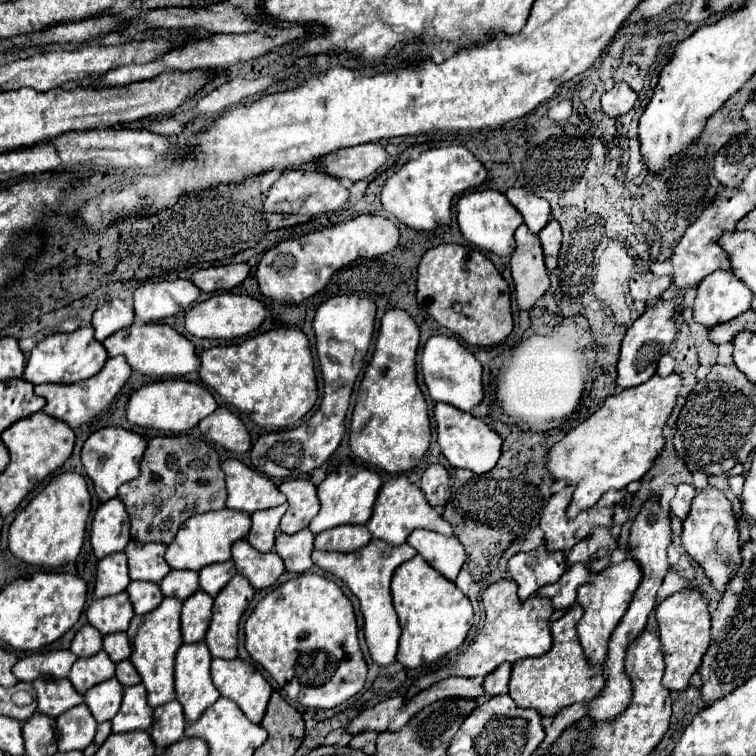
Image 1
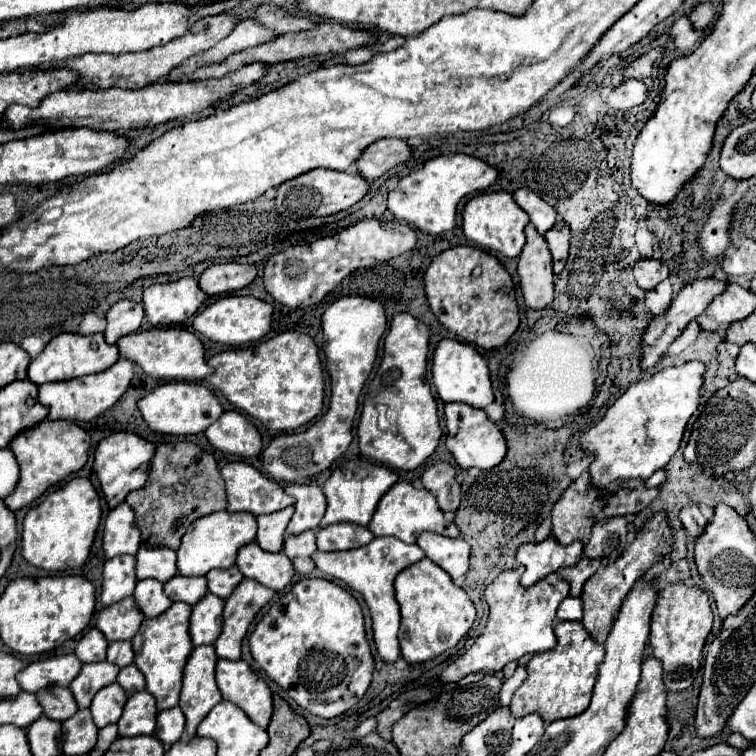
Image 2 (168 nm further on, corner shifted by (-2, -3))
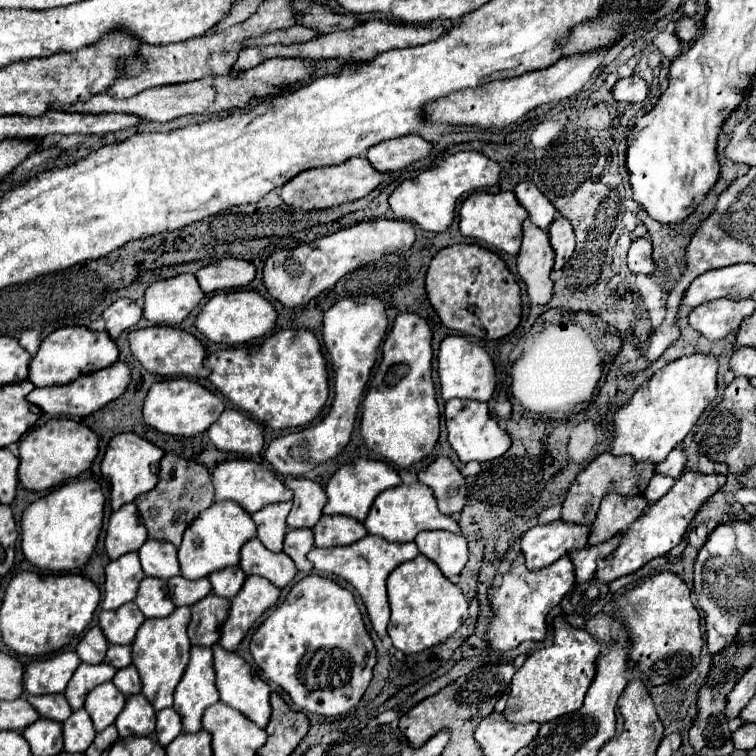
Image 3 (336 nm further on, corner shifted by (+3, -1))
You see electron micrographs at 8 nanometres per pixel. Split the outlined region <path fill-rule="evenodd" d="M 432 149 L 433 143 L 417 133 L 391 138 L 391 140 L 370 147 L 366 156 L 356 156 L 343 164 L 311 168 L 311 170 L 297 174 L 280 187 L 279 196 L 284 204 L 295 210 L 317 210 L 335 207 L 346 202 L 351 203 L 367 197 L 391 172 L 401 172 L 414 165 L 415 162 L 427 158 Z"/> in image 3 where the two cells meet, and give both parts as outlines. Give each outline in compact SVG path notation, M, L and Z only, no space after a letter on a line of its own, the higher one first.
M417 133L380 142L367 151L366 157L380 172L401 172L427 158L431 154L433 143L417 135Z
M356 156L343 162L343 164L311 168L311 170L297 174L292 180L280 187L278 191L284 204L291 206L295 210L317 210L365 198L389 175L388 172L376 170L368 157Z

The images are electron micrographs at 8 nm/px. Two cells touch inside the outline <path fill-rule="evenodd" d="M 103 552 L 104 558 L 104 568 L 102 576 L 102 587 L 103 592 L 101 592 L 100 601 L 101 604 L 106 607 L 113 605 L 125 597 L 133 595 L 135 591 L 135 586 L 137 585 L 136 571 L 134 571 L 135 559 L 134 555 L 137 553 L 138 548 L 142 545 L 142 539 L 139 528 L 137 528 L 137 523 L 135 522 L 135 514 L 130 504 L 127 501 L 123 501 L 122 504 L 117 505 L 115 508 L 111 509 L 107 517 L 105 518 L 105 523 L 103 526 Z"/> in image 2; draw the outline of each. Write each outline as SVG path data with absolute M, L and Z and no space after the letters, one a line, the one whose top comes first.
M123 501L107 514L103 526L102 543L106 559L122 556L122 554L135 555L142 545L134 511L127 501Z
M122 554L104 561L100 601L106 607L133 595L137 585L134 555Z

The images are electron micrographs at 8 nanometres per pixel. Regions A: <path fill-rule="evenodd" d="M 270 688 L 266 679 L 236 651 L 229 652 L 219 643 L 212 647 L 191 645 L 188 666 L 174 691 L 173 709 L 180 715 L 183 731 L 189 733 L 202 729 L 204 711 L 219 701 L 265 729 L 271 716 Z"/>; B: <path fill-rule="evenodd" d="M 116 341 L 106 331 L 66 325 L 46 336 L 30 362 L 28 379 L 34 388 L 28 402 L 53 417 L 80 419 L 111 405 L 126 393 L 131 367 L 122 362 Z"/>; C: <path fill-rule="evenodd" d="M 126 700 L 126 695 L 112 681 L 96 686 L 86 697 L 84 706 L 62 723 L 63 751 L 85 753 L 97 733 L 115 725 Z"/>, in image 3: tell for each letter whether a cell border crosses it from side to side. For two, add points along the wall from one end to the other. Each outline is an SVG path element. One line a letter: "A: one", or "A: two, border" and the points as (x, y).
A: two, border (211, 647), (215, 685), (220, 700)
B: two, border (119, 359), (112, 365), (85, 374), (67, 383), (34, 387)
C: two, border (83, 706), (89, 715), (93, 728), (97, 732)

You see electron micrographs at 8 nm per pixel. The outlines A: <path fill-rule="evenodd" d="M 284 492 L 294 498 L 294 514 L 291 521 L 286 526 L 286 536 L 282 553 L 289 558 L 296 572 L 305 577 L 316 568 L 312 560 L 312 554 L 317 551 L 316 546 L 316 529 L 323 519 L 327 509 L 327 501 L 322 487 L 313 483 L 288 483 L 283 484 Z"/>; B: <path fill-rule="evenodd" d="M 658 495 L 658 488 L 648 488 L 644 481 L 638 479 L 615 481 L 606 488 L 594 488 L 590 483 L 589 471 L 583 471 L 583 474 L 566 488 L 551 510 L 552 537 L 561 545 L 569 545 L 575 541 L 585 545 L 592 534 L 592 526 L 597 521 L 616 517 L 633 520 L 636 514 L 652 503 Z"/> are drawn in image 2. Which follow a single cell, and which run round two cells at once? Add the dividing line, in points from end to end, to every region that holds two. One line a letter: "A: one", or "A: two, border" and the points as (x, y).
A: two, border (314, 530), (308, 529), (301, 533), (286, 535)
B: one

